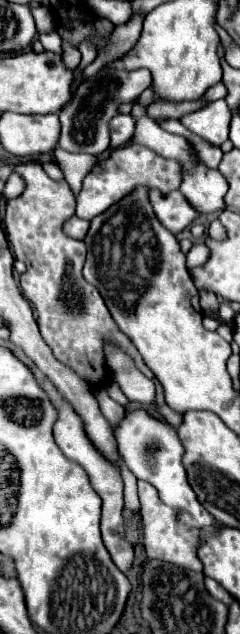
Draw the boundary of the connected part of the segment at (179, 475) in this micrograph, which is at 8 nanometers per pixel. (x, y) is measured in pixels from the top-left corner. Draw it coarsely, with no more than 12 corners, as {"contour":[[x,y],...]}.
{"contour":[[144,408],[124,416],[116,442],[184,526],[214,524],[188,484],[182,444]]}

